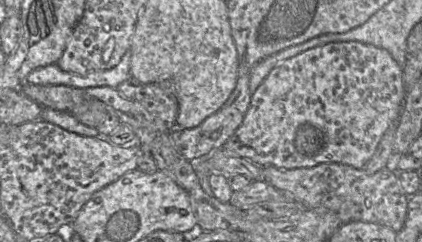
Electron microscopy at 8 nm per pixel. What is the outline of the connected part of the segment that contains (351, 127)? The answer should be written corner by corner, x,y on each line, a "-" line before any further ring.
358,41
319,45
285,60
269,72
251,94
242,123
222,148
259,166
294,169
340,163
363,169
384,133
397,124
405,97
403,69
385,49

